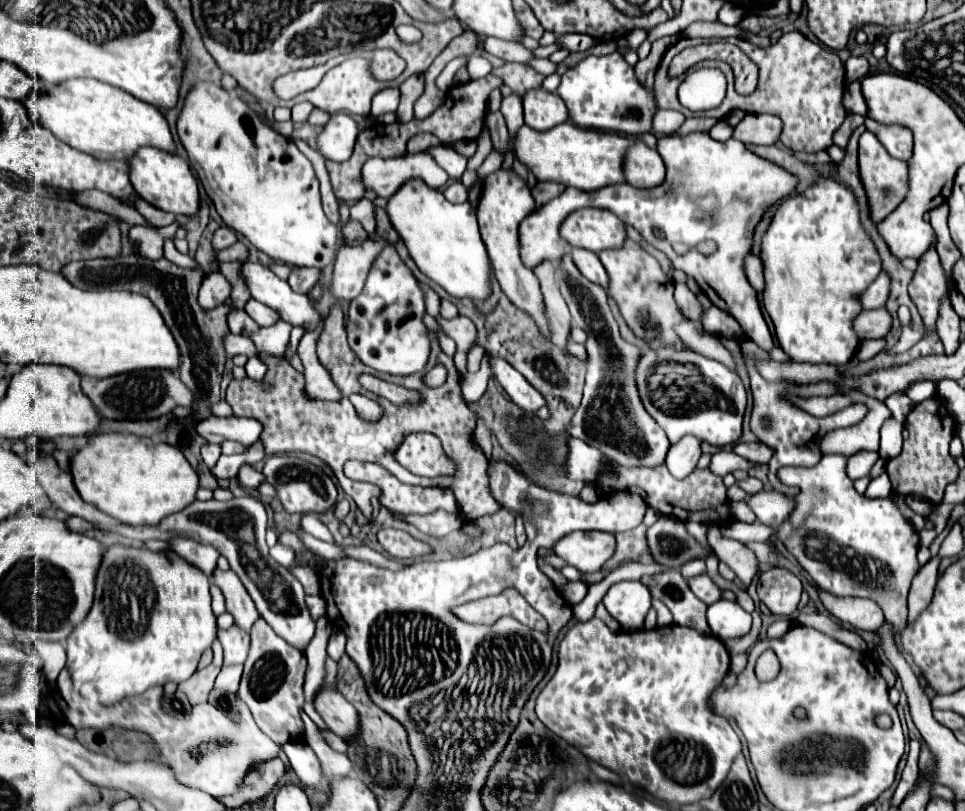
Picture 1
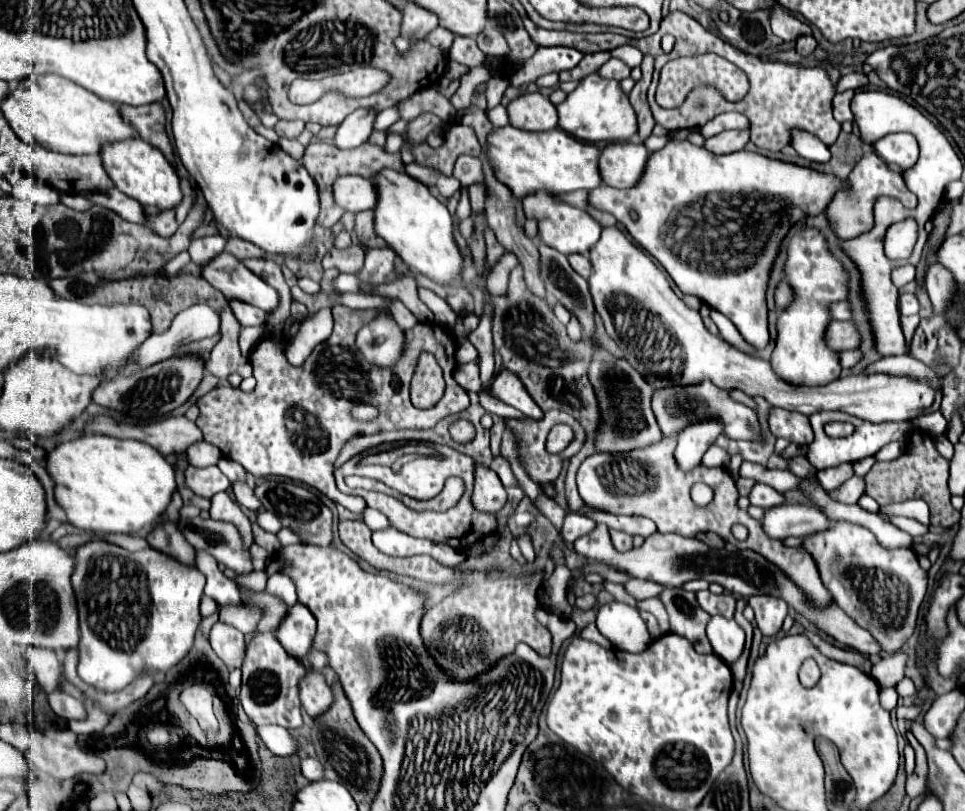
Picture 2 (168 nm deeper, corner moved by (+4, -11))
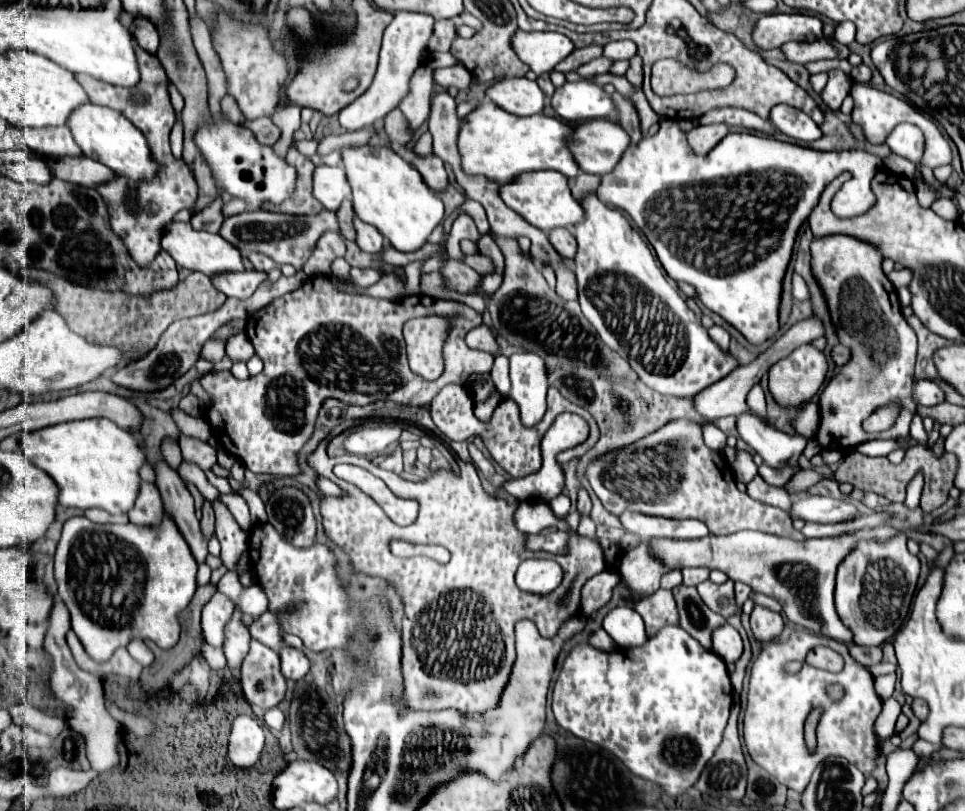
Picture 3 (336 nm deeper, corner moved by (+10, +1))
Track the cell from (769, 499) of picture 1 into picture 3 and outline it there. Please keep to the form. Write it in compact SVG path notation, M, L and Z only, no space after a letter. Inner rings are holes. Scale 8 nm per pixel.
M802 495L792 505L792 517L800 517L812 523L844 523L858 515L858 509L846 501L822 497L822 495Z

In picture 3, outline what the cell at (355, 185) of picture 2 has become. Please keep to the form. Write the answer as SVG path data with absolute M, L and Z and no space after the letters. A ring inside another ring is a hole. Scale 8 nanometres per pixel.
M318 165L314 169L312 177L312 187L314 187L314 197L328 209L328 211L338 211L340 203L350 197L350 185L346 181L346 173L342 167L328 167L328 165Z

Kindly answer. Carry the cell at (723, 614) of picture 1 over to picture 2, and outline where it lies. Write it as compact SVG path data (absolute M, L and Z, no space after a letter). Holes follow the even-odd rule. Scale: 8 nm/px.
M720 615L710 617L706 627L712 649L726 663L736 661L744 649L744 629L734 619L724 619Z

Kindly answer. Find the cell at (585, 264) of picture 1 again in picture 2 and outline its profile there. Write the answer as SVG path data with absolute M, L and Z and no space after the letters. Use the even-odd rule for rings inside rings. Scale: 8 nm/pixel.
M568 255L568 261L570 261L572 269L574 269L580 277L588 279L588 277L592 275L592 265L590 265L590 259L588 259L588 257L584 257L584 255Z

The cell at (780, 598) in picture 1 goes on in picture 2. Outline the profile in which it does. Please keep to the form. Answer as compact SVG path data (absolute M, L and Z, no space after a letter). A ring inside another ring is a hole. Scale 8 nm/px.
M752 595L748 597L748 605L754 609L756 623L762 635L772 637L780 631L788 615L788 603L784 603L784 599L772 595Z

